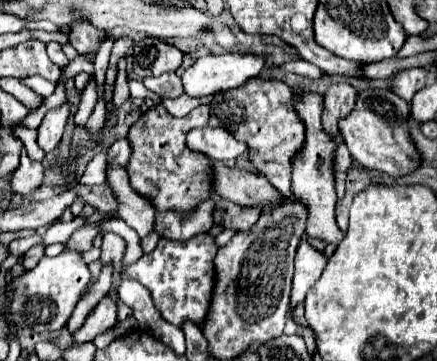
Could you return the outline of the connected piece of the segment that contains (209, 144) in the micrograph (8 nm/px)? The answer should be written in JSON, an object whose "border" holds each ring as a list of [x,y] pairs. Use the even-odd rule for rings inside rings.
{"border":[[[193,128],[187,132],[187,146],[205,154],[211,160],[233,160],[247,150],[247,144],[237,140],[225,128]]]}

